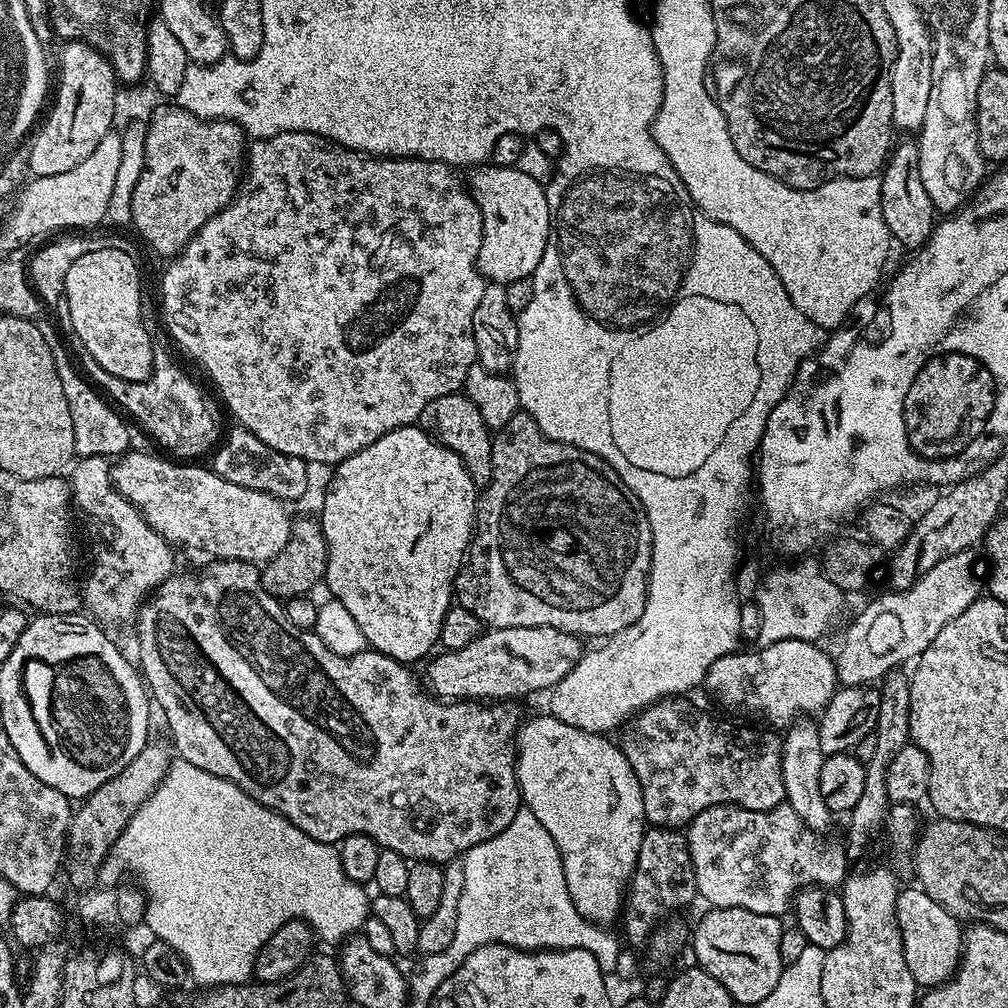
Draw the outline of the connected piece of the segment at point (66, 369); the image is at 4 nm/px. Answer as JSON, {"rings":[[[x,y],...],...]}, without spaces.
{"rings":[[[58,342],[55,352],[60,376],[64,376],[64,392],[68,392],[66,400],[72,400],[72,416],[76,416],[76,429],[74,429],[76,456],[80,458],[85,456],[119,458],[123,456],[125,452],[129,451],[131,444],[128,443],[132,440],[131,434],[128,433],[129,421],[81,375],[78,368],[72,365],[72,360],[68,357],[67,348],[63,343]]]}

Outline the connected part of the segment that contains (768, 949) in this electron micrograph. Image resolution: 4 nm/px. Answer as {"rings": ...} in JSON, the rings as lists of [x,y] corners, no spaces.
{"rings":[[[713,908],[707,909],[708,913],[696,924],[696,929],[690,932],[690,948],[696,955],[695,963],[710,978],[718,978],[722,986],[732,996],[737,1005],[750,1006],[754,1002],[762,1002],[770,990],[778,986],[778,978],[784,973],[785,964],[780,957],[778,942],[782,931],[782,920],[778,916],[768,916],[765,912],[755,910],[742,910],[741,908]]]}

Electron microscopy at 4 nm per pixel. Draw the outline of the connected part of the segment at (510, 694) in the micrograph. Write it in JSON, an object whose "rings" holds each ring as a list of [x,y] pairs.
{"rings":[[[518,626],[517,628],[494,628],[481,631],[474,642],[462,646],[462,650],[441,651],[441,656],[433,655],[427,661],[428,680],[426,688],[431,695],[449,702],[466,700],[469,702],[516,702],[519,696],[528,696],[531,692],[551,690],[574,666],[582,655],[581,637],[572,636],[550,626]]]}

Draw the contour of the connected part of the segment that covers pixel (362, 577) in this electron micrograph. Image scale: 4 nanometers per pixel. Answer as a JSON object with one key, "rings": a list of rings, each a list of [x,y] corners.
{"rings":[[[420,426],[395,428],[392,432],[387,432],[382,438],[370,442],[370,446],[358,450],[358,454],[335,465],[333,472],[336,473],[333,474],[332,481],[328,484],[324,505],[321,506],[320,513],[318,513],[320,528],[324,532],[328,547],[328,569],[324,571],[324,580],[326,585],[328,584],[329,590],[332,591],[329,592],[331,599],[342,602],[342,606],[346,606],[346,610],[350,610],[350,615],[354,618],[354,622],[358,622],[358,627],[362,629],[362,634],[371,651],[386,654],[400,664],[415,665],[415,660],[422,659],[421,661],[423,661],[433,651],[431,648],[437,647],[442,630],[442,618],[446,618],[448,609],[453,607],[456,576],[461,570],[468,546],[472,542],[476,523],[478,489],[474,486],[466,466],[462,466],[462,458],[458,458],[458,454],[454,454]]]}

